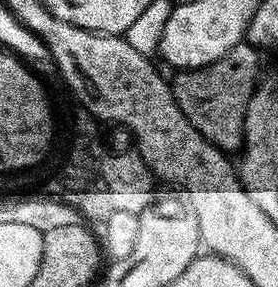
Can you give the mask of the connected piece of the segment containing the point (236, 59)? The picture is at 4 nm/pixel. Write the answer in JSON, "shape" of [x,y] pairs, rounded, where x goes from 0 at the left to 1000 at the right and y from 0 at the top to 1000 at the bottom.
{"shape":[[[874,139],[849,167],[835,167],[835,181],[820,181],[755,230],[716,244],[662,244],[622,261],[626,345],[683,422],[683,439],[705,446],[719,474],[734,474],[745,495],[802,530],[842,519],[853,526],[874,505],[885,380],[935,272],[928,188],[932,178],[896,143]]]}

